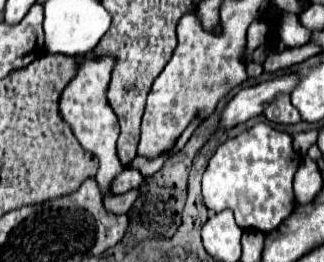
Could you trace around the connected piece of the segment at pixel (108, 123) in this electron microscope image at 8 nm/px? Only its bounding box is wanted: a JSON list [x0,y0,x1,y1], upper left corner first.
[60,57,118,145]

